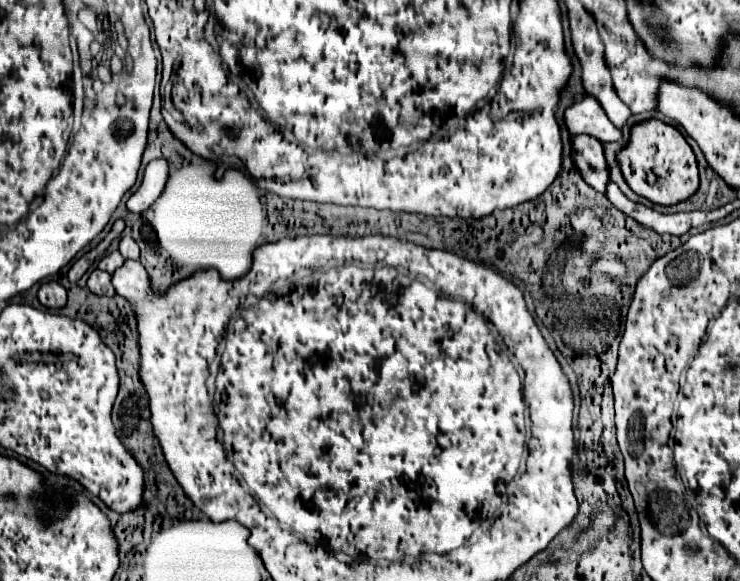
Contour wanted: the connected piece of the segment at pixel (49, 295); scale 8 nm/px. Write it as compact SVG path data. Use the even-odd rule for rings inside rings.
M45 282L41 284L39 288L39 302L45 306L45 308L63 308L65 302L67 302L67 292L61 284L57 282Z

